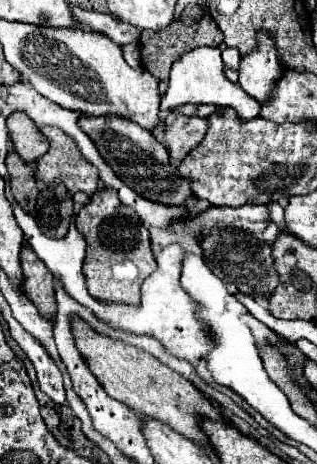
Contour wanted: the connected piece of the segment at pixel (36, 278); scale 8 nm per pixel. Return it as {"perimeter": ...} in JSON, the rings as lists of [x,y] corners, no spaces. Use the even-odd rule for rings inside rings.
{"perimeter":[[[23,242],[21,250],[21,270],[23,270],[23,290],[29,294],[31,302],[45,314],[45,318],[53,318],[55,310],[55,294],[53,294],[53,274],[45,268],[45,264],[37,258],[31,246]]]}

